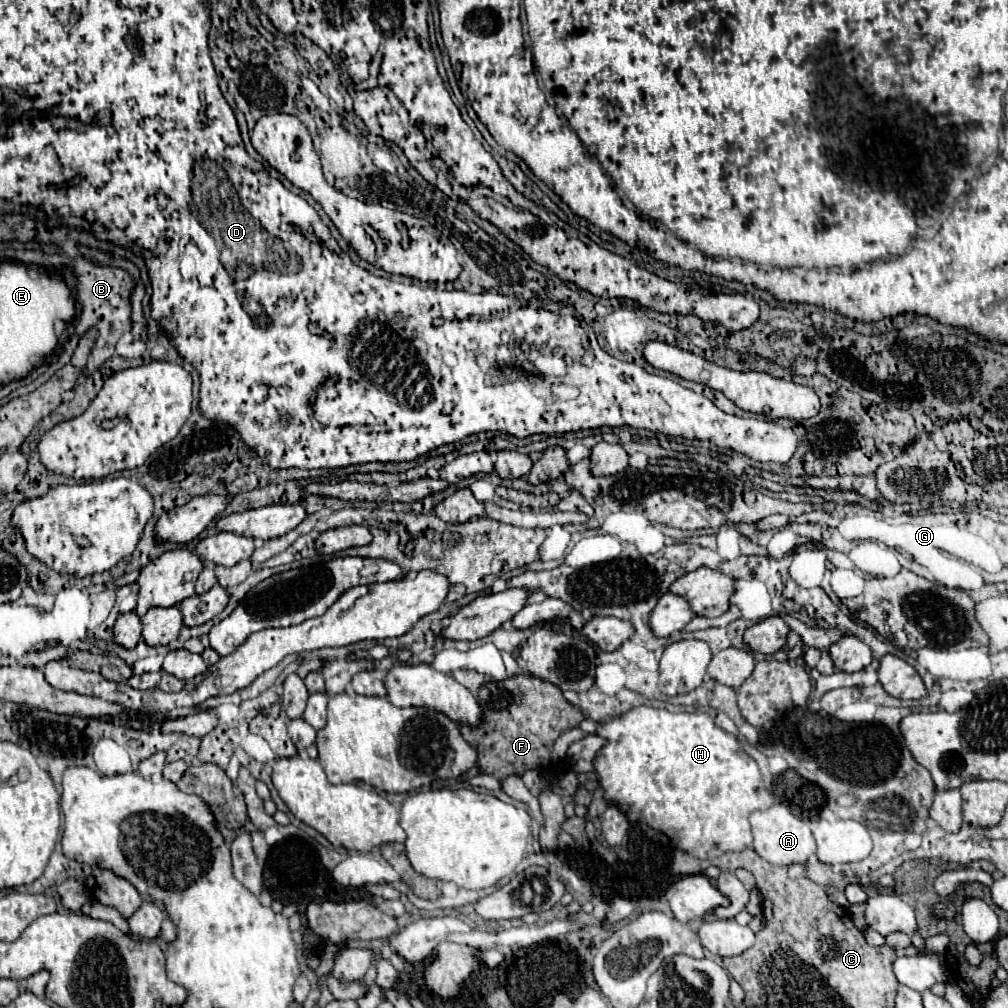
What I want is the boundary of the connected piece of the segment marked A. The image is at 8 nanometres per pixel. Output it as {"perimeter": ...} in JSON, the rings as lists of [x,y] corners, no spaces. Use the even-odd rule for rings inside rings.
{"perimeter":[[[779,802],[763,812],[753,812],[749,816],[751,822],[751,830],[753,830],[753,848],[755,852],[765,858],[771,864],[803,864],[811,854],[815,854],[815,838],[809,830],[809,826],[797,818],[795,814],[791,814],[789,806],[785,802]]]}

